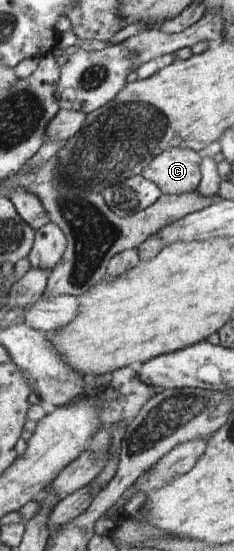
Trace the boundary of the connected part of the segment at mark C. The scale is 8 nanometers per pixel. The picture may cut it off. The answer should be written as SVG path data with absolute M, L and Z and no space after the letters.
M172 148L155 157L144 169L143 176L156 183L163 194L190 193L201 186L203 157L194 149Z

